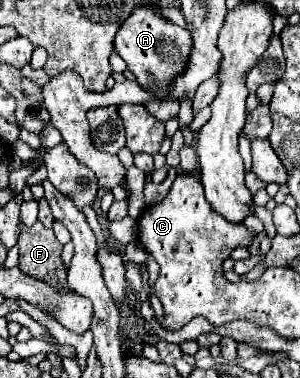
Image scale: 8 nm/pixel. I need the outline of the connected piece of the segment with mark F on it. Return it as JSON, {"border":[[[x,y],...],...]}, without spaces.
{"border":[[[19,219],[21,223],[21,229],[19,229],[19,269],[35,279],[41,279],[45,283],[49,283],[51,287],[55,287],[57,291],[63,291],[63,293],[69,293],[65,287],[67,287],[67,271],[61,263],[61,249],[63,245],[55,239],[53,231],[43,227],[39,221],[33,225],[33,227],[25,227],[23,221]]]}

